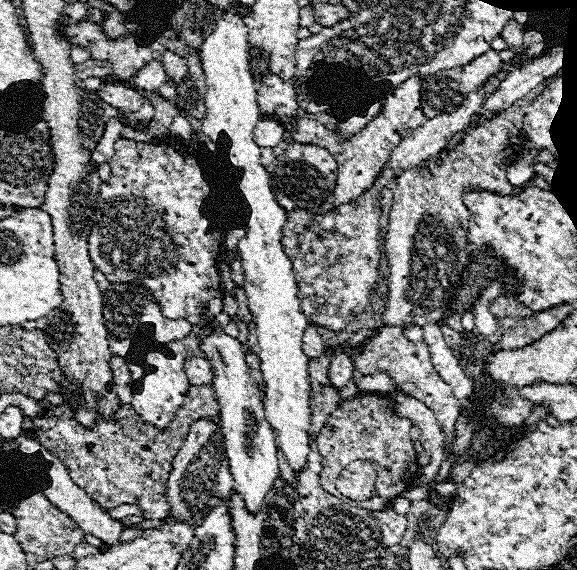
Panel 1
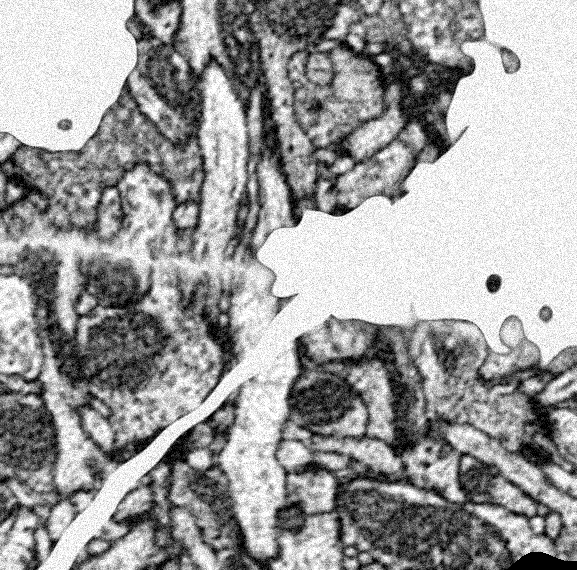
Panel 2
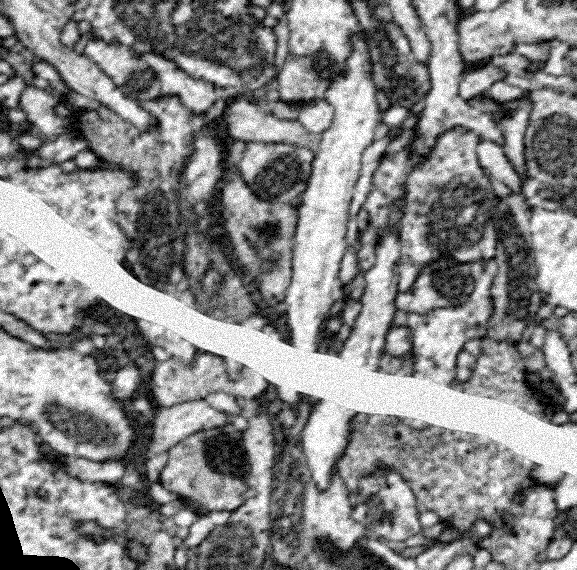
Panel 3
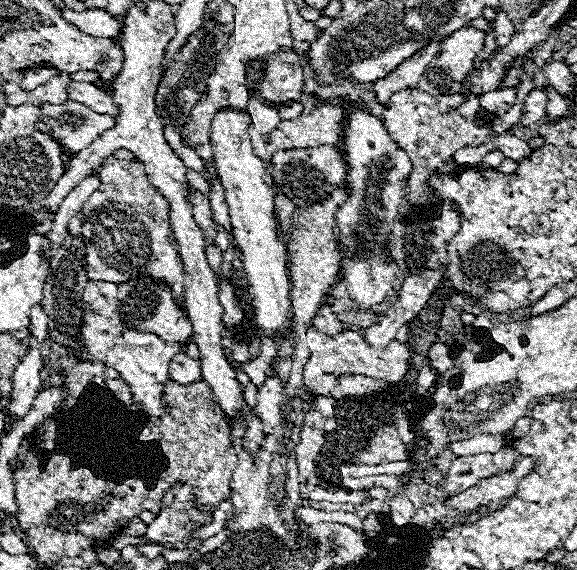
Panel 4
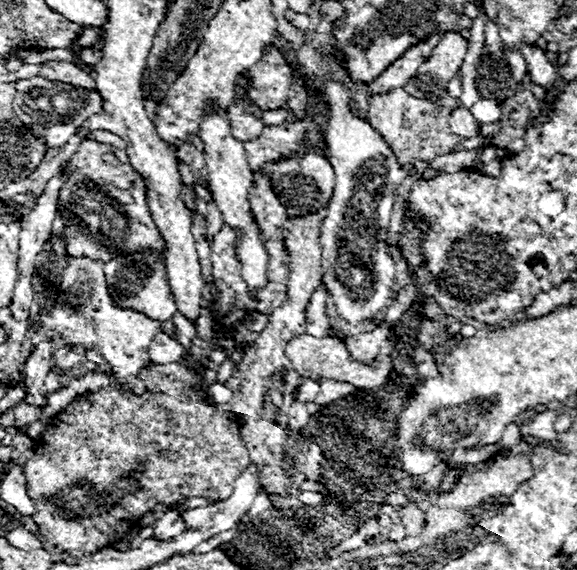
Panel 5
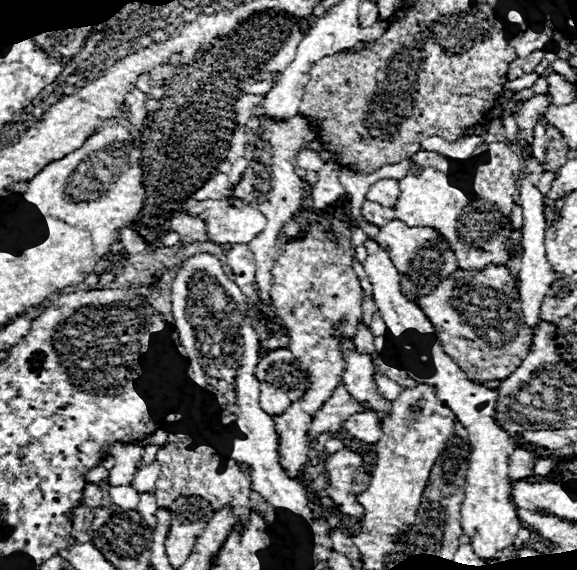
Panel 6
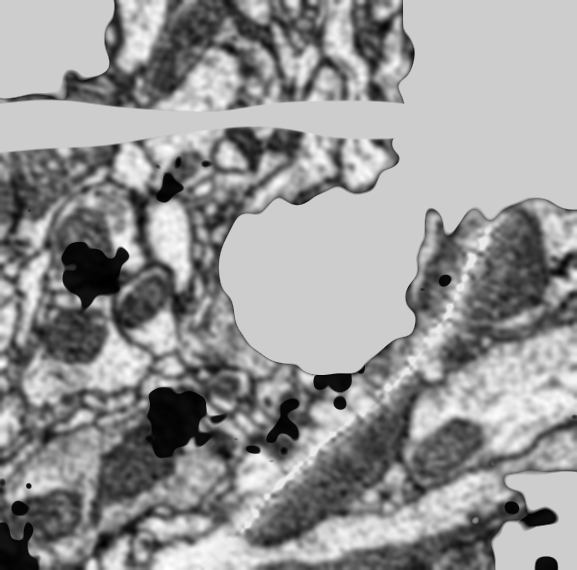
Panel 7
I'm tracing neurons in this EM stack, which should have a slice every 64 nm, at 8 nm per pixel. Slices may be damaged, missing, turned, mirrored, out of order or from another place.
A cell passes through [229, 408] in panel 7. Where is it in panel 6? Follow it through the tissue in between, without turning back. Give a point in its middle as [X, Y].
[326, 190]

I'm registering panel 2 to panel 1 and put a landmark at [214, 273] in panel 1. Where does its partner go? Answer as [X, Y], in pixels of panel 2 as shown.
[204, 302]

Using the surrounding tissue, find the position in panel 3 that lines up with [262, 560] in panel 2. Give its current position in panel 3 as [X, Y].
[356, 17]

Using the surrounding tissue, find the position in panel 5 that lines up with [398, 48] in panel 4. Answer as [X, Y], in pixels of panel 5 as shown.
[387, 55]

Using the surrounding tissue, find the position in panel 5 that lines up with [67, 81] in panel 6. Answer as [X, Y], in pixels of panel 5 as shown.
[467, 541]

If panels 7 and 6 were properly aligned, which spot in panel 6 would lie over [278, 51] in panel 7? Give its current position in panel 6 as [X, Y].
[347, 521]

